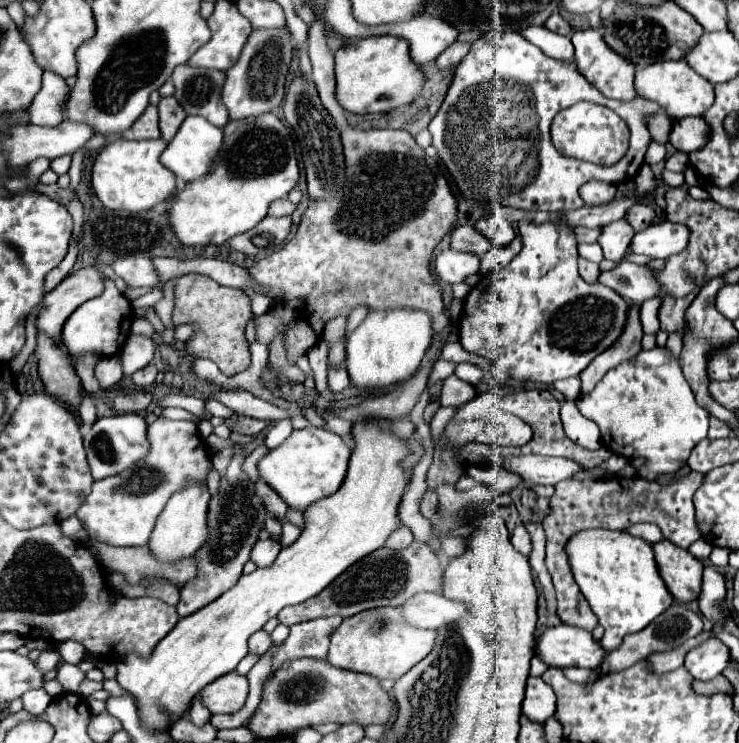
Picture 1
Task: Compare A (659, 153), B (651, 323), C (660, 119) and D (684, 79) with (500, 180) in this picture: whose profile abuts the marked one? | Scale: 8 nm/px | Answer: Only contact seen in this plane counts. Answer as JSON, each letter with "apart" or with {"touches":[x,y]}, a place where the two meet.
{"A":{"touches":[645,151]},"B":"apart","C":{"touches":[645,122]},"D":{"touches":[650,101]}}

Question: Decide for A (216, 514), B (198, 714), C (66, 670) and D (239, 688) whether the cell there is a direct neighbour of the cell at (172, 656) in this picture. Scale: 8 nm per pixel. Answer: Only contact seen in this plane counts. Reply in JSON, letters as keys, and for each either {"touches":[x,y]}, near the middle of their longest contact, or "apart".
{"A":{"touches":[203,606]},"B":{"touches":[190,703]},"C":"apart","D":{"touches":[215,679]}}

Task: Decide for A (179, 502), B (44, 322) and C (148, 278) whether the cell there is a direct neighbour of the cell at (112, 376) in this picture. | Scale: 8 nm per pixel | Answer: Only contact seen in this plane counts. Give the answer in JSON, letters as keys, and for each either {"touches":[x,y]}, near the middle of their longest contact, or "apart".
{"A":"apart","B":"apart","C":"apart"}

